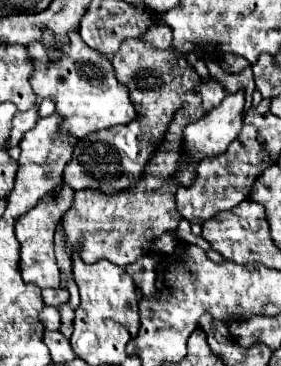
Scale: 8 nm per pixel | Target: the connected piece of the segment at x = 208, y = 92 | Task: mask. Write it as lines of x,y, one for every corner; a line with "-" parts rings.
215,80
213,82
203,82
201,94
203,94
203,106
197,110
197,116
203,116
205,112
209,112
211,108
215,108
227,96
227,92

